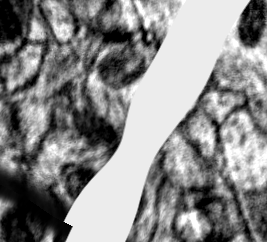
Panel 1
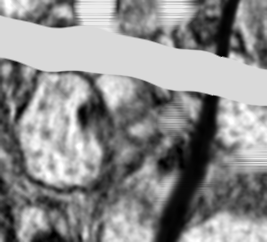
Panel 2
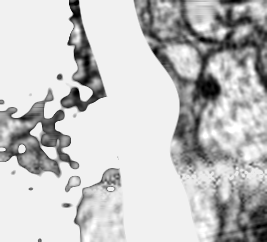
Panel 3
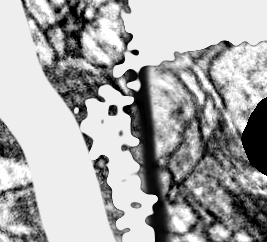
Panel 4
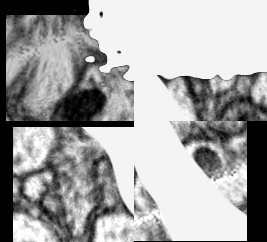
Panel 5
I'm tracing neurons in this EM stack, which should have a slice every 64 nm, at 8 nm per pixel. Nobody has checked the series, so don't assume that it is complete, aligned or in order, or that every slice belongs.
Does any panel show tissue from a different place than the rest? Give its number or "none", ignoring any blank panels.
4

